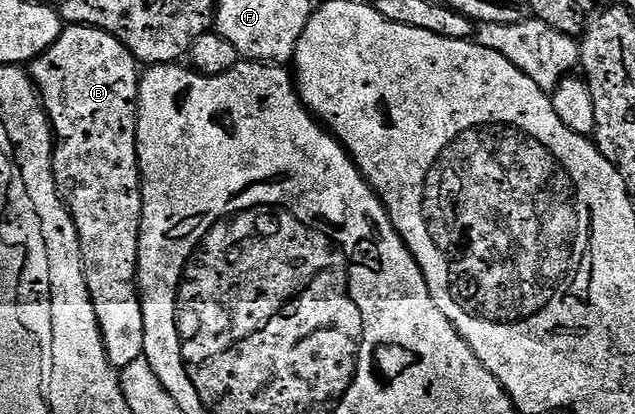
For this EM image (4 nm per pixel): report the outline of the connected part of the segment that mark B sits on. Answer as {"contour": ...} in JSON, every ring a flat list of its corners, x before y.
{"contour":[[71,23,64,28,62,35,53,43,53,47,49,47,40,57,30,62,29,77,41,98,41,104,47,113,47,119,51,123,51,132,53,134,51,170,55,176,55,186,62,204,71,215,71,221,75,224,79,242,81,243,84,279,93,303,93,311,97,315,97,323,99,324,98,336,103,342,108,363,116,371,122,371,129,367,131,363,137,363,141,360,143,357,143,344,145,343,143,312,139,302,139,287,137,284,139,276,139,221,143,217,143,191,139,184,139,160,137,159,137,147,135,146,137,143,137,123,135,119,139,104,141,69,129,50,115,37,110,37,109,34,101,29,92,29,90,26,81,23]]}

